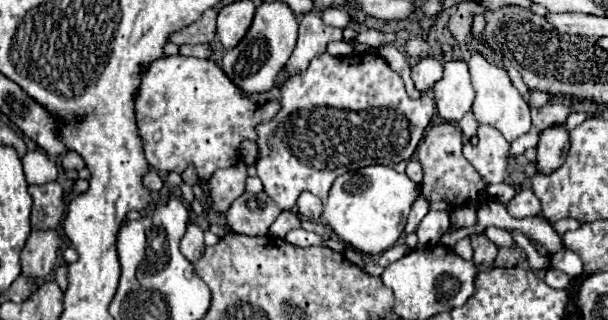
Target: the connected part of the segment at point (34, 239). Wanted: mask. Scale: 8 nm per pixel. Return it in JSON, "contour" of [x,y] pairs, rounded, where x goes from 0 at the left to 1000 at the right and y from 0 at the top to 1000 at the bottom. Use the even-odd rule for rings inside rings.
{"contour":[[[56,719],[33,794],[33,831],[36,831],[36,856],[56,875],[72,875],[86,856],[99,781],[102,775],[102,750],[89,719]]]}

